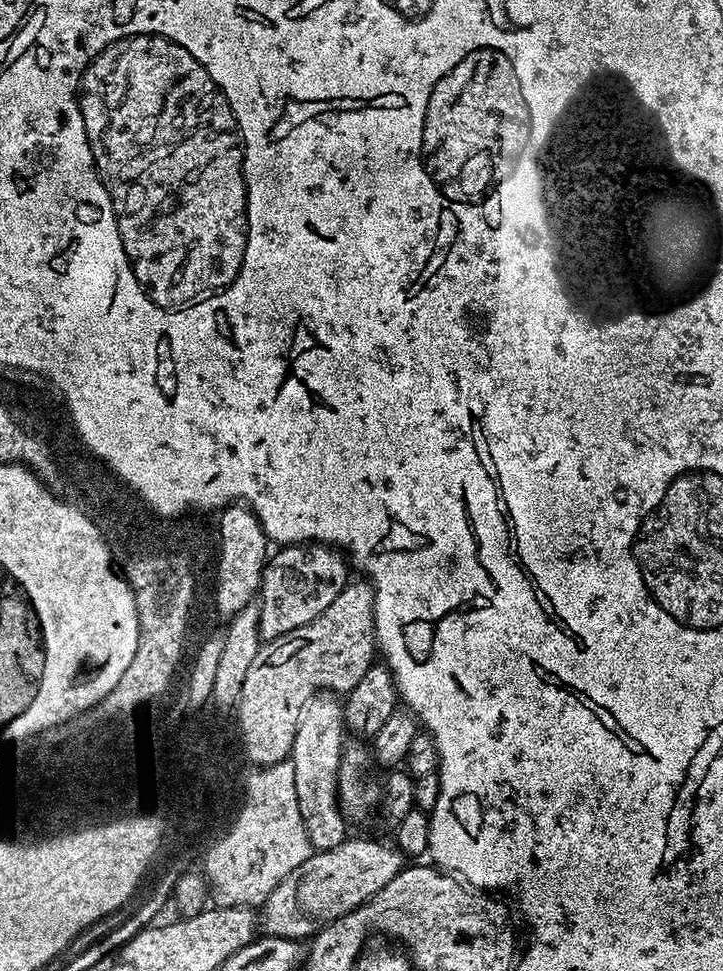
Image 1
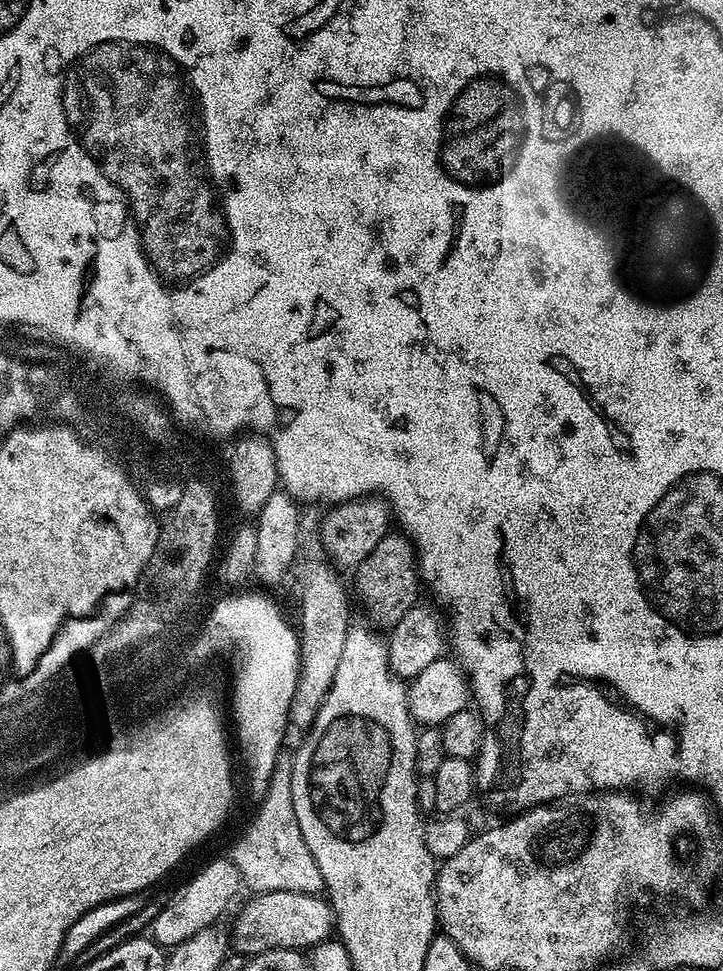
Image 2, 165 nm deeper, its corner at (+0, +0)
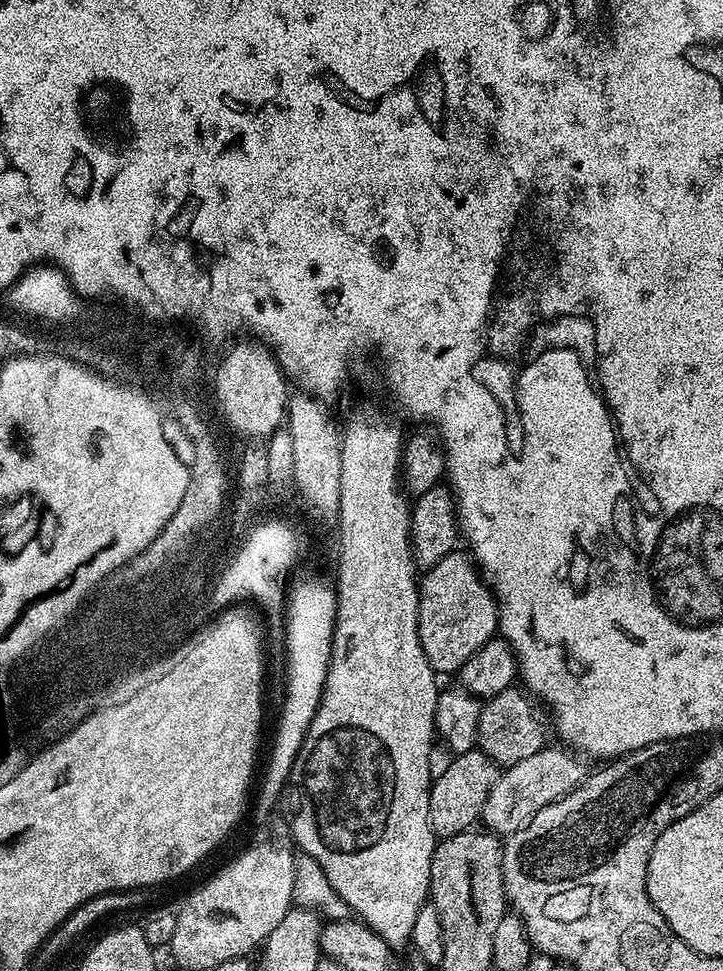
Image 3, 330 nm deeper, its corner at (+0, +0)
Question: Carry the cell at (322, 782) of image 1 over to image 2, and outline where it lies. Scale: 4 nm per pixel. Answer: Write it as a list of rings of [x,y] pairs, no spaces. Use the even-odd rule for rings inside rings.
[[[327,559],[304,560],[298,564],[300,568],[300,624],[298,635],[300,642],[300,676],[294,690],[293,702],[289,708],[289,721],[295,723],[300,730],[307,729],[314,722],[330,686],[334,682],[334,674],[338,670],[338,658],[342,658],[342,646],[346,646],[346,634],[350,627],[348,621],[348,596],[344,593],[344,584],[340,581],[341,573]]]

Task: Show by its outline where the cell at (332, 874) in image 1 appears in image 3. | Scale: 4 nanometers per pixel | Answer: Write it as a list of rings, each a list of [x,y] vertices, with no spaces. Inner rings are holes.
[[[545,746],[538,754],[533,754],[523,762],[514,762],[514,766],[503,769],[497,775],[490,790],[490,798],[486,798],[482,817],[485,829],[491,830],[500,838],[513,836],[518,830],[522,830],[522,826],[530,822],[530,818],[534,818],[534,814],[538,814],[538,810],[550,806],[550,802],[580,787],[581,782],[586,779],[583,764],[585,761],[563,747],[560,747],[561,749],[552,747]]]

